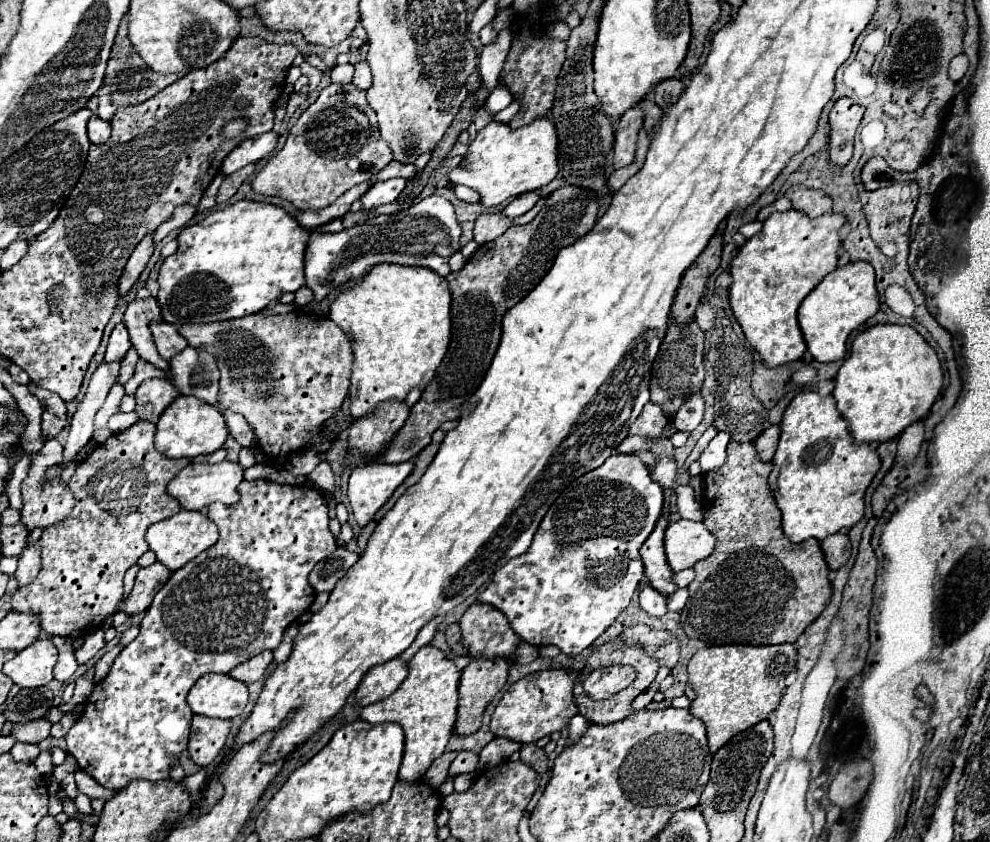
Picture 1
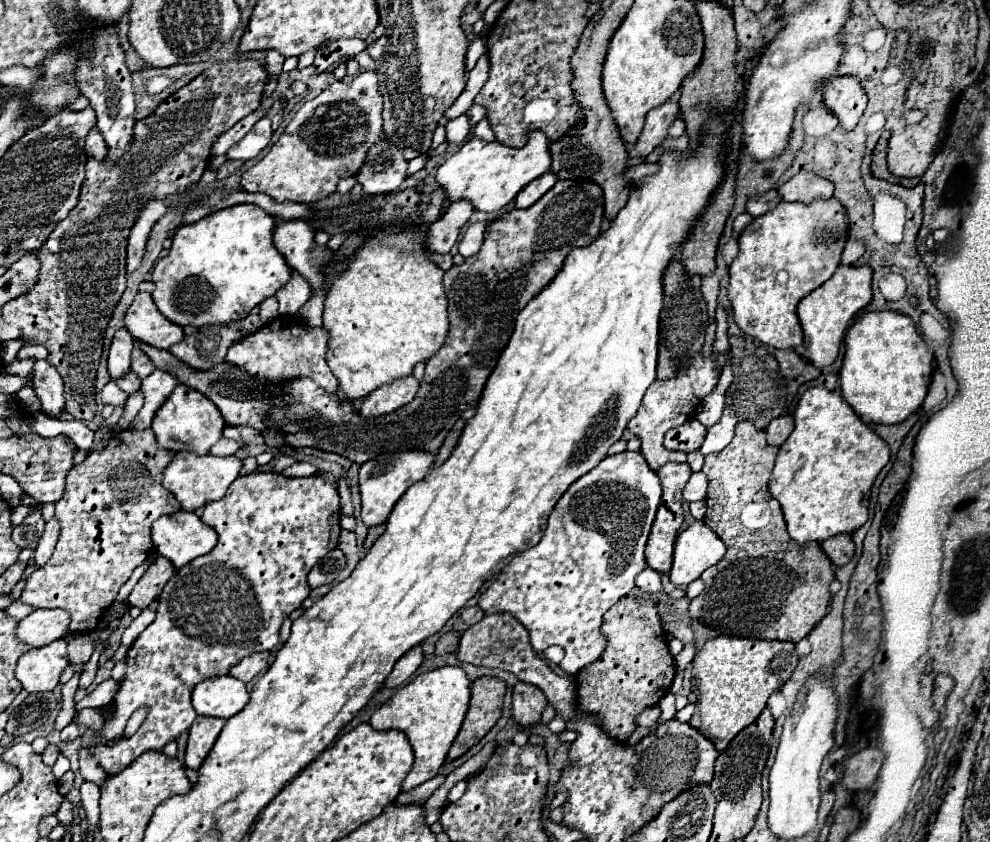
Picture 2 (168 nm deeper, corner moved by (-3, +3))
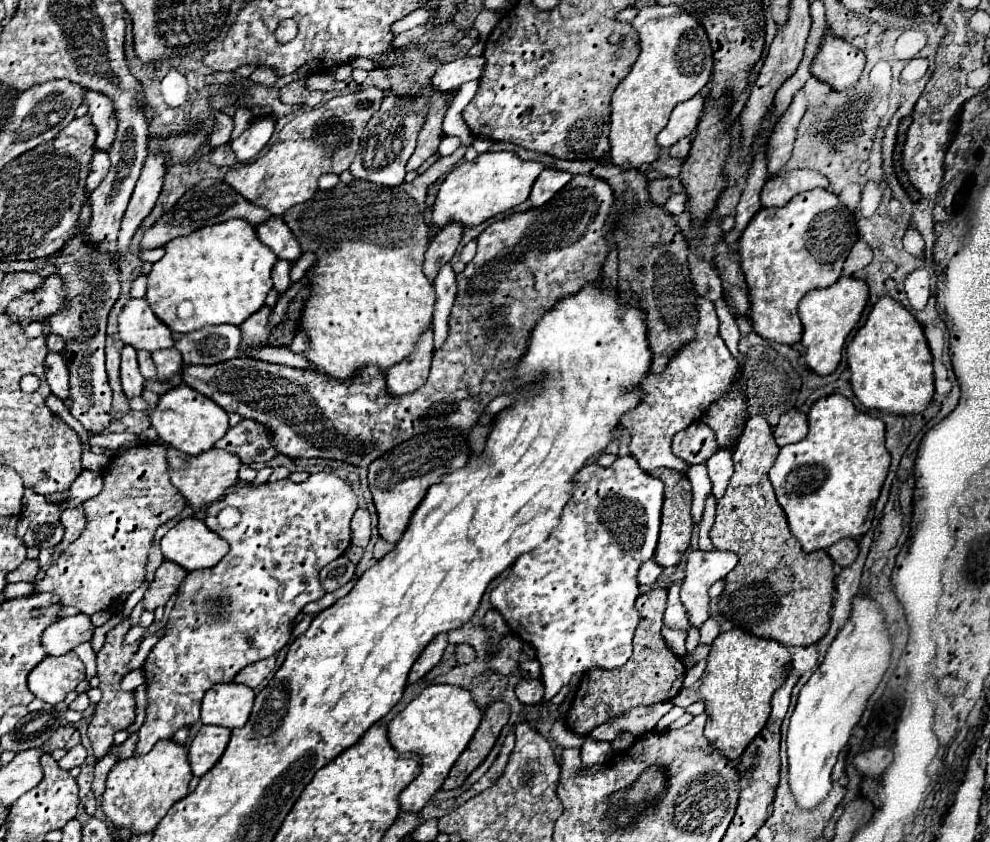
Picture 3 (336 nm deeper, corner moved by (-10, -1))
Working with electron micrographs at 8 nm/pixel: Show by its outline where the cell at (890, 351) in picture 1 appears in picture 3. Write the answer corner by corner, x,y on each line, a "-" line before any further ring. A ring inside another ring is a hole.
881,298
873,306
865,324
847,346
847,362
851,384
855,386
853,394
869,410
911,416
923,412
935,394
933,356
923,326
907,308
891,298

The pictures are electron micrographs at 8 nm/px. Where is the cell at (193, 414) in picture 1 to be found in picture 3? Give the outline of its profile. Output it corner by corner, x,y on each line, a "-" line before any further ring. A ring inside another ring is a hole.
181,384
167,390
159,398
159,404
151,414
151,426
169,446
189,456
197,456
205,450
211,450
213,444
225,436
225,432
229,430
229,418
227,412
221,410
221,406
211,402
211,398
203,398
203,394
199,394
197,390
191,390
187,384

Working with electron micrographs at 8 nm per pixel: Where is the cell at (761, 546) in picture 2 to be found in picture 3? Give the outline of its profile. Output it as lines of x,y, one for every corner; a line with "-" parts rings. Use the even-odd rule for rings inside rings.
763,416
749,418
739,436
737,446
733,448
733,466
735,472
729,480
729,486
721,498
717,498
717,518
711,530
713,546
719,550
735,550
739,556
737,566
725,576
725,590
717,598
719,612
739,630
753,634
757,638
771,638
785,646
809,646
819,642
831,624
831,606
835,590
835,572
833,560
827,552
803,552
797,538
791,534
783,508
775,500
773,486
769,482
769,468
773,466
779,454
779,446
773,440
771,426

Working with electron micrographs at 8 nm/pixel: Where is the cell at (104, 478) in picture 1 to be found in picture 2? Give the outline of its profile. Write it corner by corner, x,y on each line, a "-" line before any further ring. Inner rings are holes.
124,430
116,434
108,448
102,452
90,452
88,458
74,466
66,478
66,492
56,502
56,518
60,520
60,540
54,548
52,558
34,574
26,578
26,588
20,596
22,602
34,608
62,608
70,612
70,632
92,632
104,610
116,598
120,586
132,576
134,568
140,566
152,552
150,526
154,520
180,510
174,494
162,486
162,472
172,462
174,452
162,450
156,442
154,432
148,430

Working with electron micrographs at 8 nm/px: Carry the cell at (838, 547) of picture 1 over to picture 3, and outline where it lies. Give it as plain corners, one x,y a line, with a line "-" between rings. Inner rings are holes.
843,538
837,544
833,544
831,548
827,548
827,552
837,566
845,568
845,566
851,566
855,562
855,558
859,554
859,546
857,546
857,540

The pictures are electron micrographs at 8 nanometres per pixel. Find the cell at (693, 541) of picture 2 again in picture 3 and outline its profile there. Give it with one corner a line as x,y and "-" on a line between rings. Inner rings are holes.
693,550
685,566
685,578
681,580
681,602
687,608
691,626
699,628
709,618
707,590
713,582
727,576
737,564
737,556
731,550

